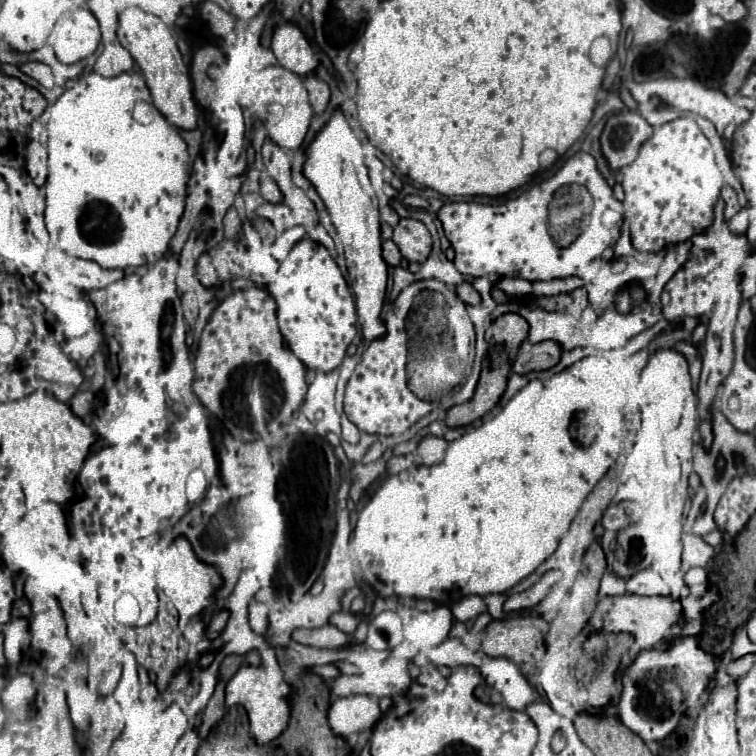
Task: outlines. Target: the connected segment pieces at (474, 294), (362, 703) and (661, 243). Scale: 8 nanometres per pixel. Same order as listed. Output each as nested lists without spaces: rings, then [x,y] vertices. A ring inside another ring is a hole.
[[[468,281],[456,285],[456,293],[458,293],[458,297],[460,297],[464,303],[468,303],[468,305],[478,305],[478,303],[480,303],[478,291],[476,291]]]
[[[368,695],[336,697],[328,711],[328,723],[336,735],[348,737],[352,733],[372,729],[380,715],[382,711],[378,701]]]
[[[690,117],[674,119],[654,131],[654,135],[642,145],[636,161],[620,169],[624,187],[624,209],[626,221],[630,223],[632,247],[640,253],[658,253],[666,245],[676,245],[704,233],[714,221],[714,205],[724,187],[724,177],[714,161],[714,153],[706,135],[698,129],[696,121]]]

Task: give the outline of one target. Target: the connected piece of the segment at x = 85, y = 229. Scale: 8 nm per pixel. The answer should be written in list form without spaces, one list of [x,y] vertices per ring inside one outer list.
[[[90,73],[80,77],[70,89],[66,89],[58,101],[50,107],[50,117],[46,123],[46,131],[48,131],[48,181],[44,185],[44,197],[46,197],[46,227],[50,233],[52,243],[76,257],[82,259],[90,259],[96,261],[100,267],[104,269],[126,269],[126,267],[138,267],[138,265],[150,265],[160,261],[166,253],[168,253],[168,243],[174,237],[176,229],[178,229],[178,221],[184,213],[184,203],[186,203],[186,183],[188,183],[188,149],[184,139],[180,137],[178,129],[174,125],[170,125],[160,113],[154,115],[150,125],[140,125],[134,121],[132,117],[132,109],[134,109],[134,101],[130,97],[130,77],[124,75],[116,75],[112,79],[108,77],[100,77],[98,73]]]

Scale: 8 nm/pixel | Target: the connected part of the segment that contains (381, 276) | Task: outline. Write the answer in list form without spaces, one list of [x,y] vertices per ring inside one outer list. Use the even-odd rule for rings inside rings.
[[[340,109],[334,111],[326,127],[316,135],[316,139],[306,149],[304,175],[310,179],[310,183],[322,197],[324,205],[328,207],[332,223],[342,239],[344,255],[352,269],[350,283],[356,295],[356,309],[360,317],[358,321],[360,321],[362,337],[364,341],[380,339],[386,333],[386,325],[380,319],[380,313],[386,297],[388,265],[382,259],[378,199],[368,179],[368,169],[364,165],[364,155],[362,155],[362,143],[348,127]]]

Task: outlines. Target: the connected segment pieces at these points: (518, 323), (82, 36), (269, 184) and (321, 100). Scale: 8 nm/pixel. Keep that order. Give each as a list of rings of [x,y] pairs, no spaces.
[[[504,313],[500,315],[488,329],[486,329],[486,339],[490,341],[492,345],[492,353],[488,357],[488,365],[482,369],[482,375],[480,375],[480,381],[478,381],[478,387],[476,387],[476,393],[470,401],[466,403],[460,403],[460,405],[454,405],[448,415],[446,415],[446,425],[448,427],[462,427],[462,425],[468,425],[472,421],[476,421],[478,417],[482,417],[486,411],[490,411],[498,399],[502,397],[502,393],[506,391],[506,381],[508,381],[508,371],[512,369],[512,363],[516,359],[516,353],[522,345],[522,341],[528,337],[528,323],[524,317],[520,317],[518,313]]]
[[[88,9],[64,17],[54,31],[54,53],[62,63],[78,63],[90,57],[100,43],[100,27]]]
[[[260,179],[260,195],[262,195],[266,201],[270,201],[270,203],[280,203],[280,201],[282,201],[282,193],[280,193],[280,189],[276,187],[274,181],[264,181],[264,179]]]
[[[314,73],[304,77],[304,87],[308,89],[312,109],[316,113],[324,113],[328,107],[328,101],[330,101],[330,87],[322,79],[318,79]]]

